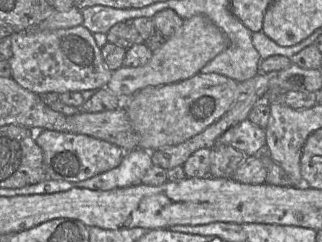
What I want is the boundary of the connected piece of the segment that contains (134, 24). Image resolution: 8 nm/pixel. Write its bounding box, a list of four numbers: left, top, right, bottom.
[106,18,154,49]

